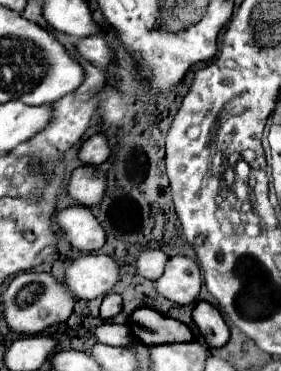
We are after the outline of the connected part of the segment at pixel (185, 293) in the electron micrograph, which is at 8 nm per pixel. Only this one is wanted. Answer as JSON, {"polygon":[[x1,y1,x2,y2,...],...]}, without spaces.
{"polygon":[[187,256,169,258,165,274,159,280,155,280,155,290,175,304,195,302,199,288,201,288,201,270]]}

